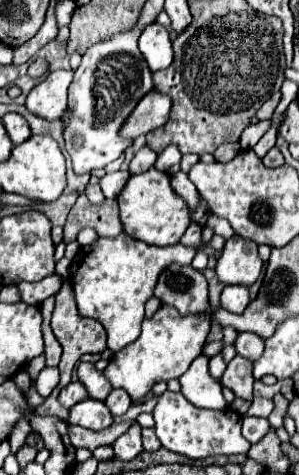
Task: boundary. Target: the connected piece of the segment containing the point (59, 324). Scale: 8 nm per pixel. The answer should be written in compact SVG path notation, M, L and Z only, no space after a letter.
M69 279L63 281L63 287L59 289L57 297L55 297L55 309L53 309L53 317L51 317L51 329L55 333L55 337L59 339L61 347L63 347L63 357L59 363L60 381L55 390L43 401L43 405L39 405L35 413L51 413L51 415L59 415L63 419L67 419L69 409L63 409L59 405L58 395L60 390L67 386L72 380L73 367L77 365L79 357L83 353L101 353L107 347L107 333L103 329L103 325L99 321L93 321L91 317L83 317L77 309L77 301L75 301L75 293L73 293L73 285Z

